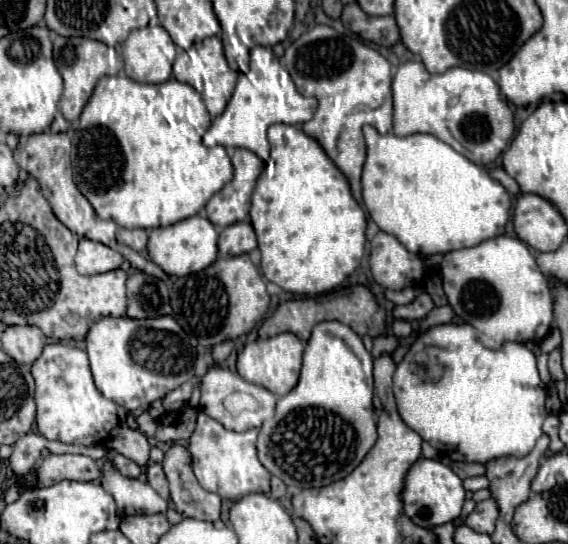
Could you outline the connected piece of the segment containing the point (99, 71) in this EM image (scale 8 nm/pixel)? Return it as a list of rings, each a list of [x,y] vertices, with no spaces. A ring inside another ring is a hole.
[[[56,37],[54,39],[54,61],[64,77],[64,93],[60,99],[60,111],[68,121],[74,121],[80,117],[84,105],[88,103],[92,89],[100,77],[117,75],[124,67],[123,61],[118,58],[115,48],[104,45],[100,41],[92,39],[80,39],[80,37]]]

